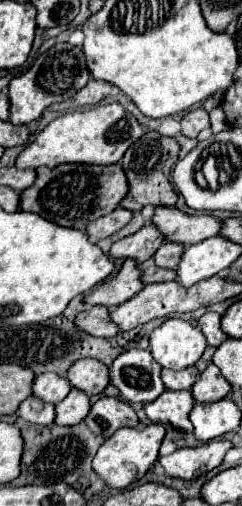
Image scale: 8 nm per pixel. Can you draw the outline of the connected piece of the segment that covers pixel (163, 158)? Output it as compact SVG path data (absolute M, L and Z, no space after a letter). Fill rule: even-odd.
M148 130L140 140L136 140L126 150L124 158L120 160L120 164L128 176L128 184L130 184L130 192L120 202L120 206L128 208L132 212L142 210L148 204L152 204L152 206L174 206L178 200L178 194L176 194L174 186L170 184L170 170L176 164L178 154L180 154L178 140L162 136L156 130Z

